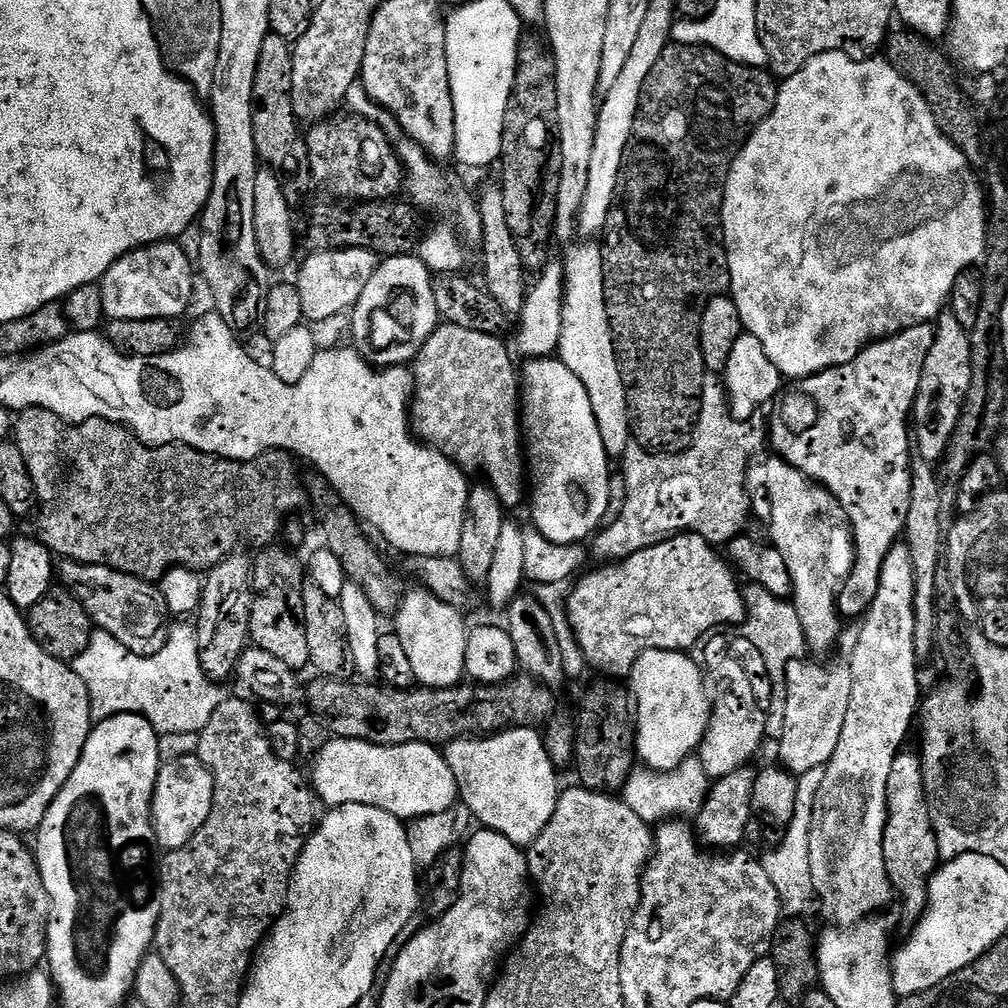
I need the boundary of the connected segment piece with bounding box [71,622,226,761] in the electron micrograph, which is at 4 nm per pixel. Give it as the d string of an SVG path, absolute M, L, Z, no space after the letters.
M176 622L171 625L170 638L165 639L155 654L129 654L117 647L111 639L96 638L86 646L83 656L71 661L72 669L78 674L78 678L86 682L93 721L99 722L111 716L118 716L121 712L135 712L147 716L148 720L163 732L159 740L161 761L195 755L200 741L199 733L206 726L206 722L210 722L214 710L218 710L218 706L226 699L225 693L220 693L221 685L204 675L195 627L191 623L184 623L188 622Z

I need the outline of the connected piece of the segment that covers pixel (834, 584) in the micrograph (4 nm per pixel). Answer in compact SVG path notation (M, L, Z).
M771 459L764 464L764 488L772 507L772 544L777 548L775 551L782 561L783 571L785 568L792 579L790 600L796 606L798 622L802 622L807 647L811 651L813 648L816 652L828 652L837 647L842 631L842 617L836 599L856 560L852 525L833 492L785 460Z

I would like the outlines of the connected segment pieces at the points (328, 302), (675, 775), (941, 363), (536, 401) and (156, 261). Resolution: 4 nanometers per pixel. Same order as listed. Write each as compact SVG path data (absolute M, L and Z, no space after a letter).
M343 248L337 252L309 251L300 273L294 277L298 294L302 294L304 320L332 320L355 308L366 282L374 278L378 257L376 253L361 248Z
M692 756L672 772L657 772L646 766L635 767L621 789L620 797L638 818L649 824L658 824L675 816L695 817L704 805L711 785L711 777L705 772L700 760Z
M951 310L941 312L934 321L934 327L934 346L930 346L930 354L926 354L926 366L922 366L922 378L918 382L910 424L914 429L915 451L926 458L926 462L936 466L943 461L946 446L950 446L950 438L954 438L954 426L958 426L966 394L970 394L972 337L969 328L962 326Z
M542 356L532 358L527 361L528 364L522 368L522 440L526 445L526 468L530 473L530 500L532 496L532 520L535 531L540 532L550 542L555 544L579 544L583 545L585 541L596 535L600 531L606 518L606 510L610 506L610 482L613 473L608 472L608 463L610 457L606 446L602 446L602 434L598 434L598 422L594 418L594 406L590 406L590 394L586 394L586 386L582 386L582 382L578 378L578 374L574 374L574 370L570 370L570 366L566 366L559 358L552 356Z
M161 242L158 244L145 244L142 248L135 248L132 252L128 252L120 260L116 260L110 266L110 270L104 279L99 281L100 289L102 290L102 306L104 307L105 317L109 321L114 320L170 320L175 321L176 316L180 316L188 308L188 303L192 300L192 268L194 272L194 264L188 261L188 256L179 248L179 243L176 242Z

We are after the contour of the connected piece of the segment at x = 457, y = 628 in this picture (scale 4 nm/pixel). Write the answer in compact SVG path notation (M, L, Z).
M405 591L404 599L394 613L394 634L410 657L417 685L425 688L455 688L466 676L466 642L470 628L464 625L465 613L430 591L419 591Z

